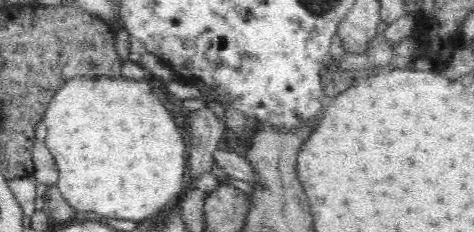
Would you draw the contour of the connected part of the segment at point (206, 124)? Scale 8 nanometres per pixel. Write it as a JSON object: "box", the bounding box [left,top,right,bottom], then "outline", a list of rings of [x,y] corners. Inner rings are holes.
{"box":[185,107,225,189],"outline":[[[210,107],[185,113],[189,117],[189,126],[185,126],[191,131],[191,150],[187,160],[187,180],[186,189],[196,188],[194,181],[206,172],[211,172],[214,157],[212,154],[219,149],[219,141],[225,132],[225,125],[220,121]]]}

